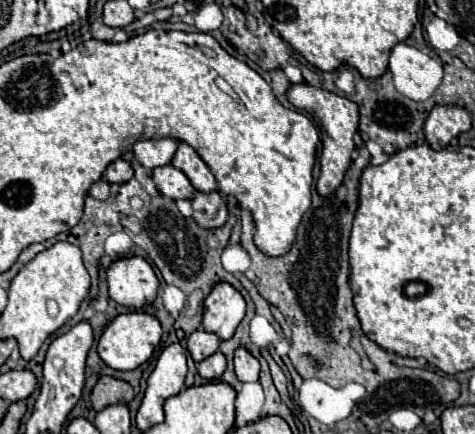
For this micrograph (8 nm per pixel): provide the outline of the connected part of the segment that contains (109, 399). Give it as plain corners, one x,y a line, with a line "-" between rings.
101,377
91,391
91,403
95,411
105,409
107,405
117,405
117,403
131,403
135,397
135,391
129,383
113,379
113,377

